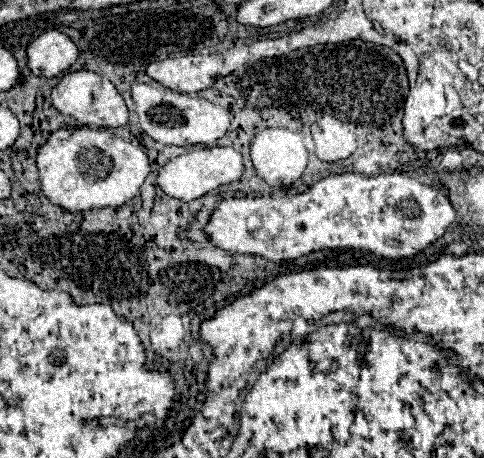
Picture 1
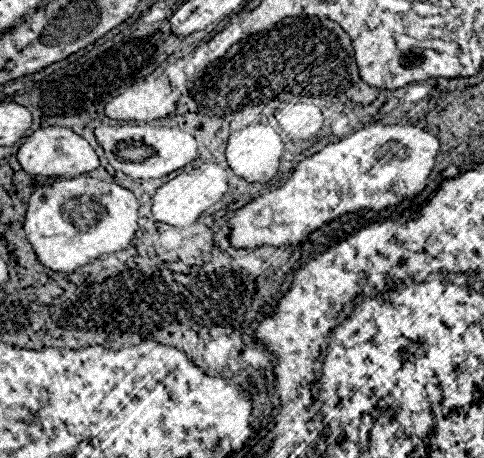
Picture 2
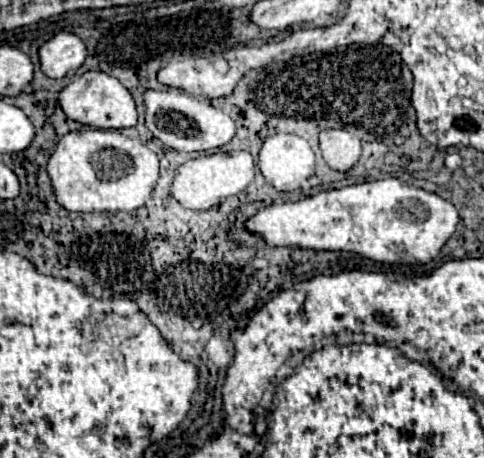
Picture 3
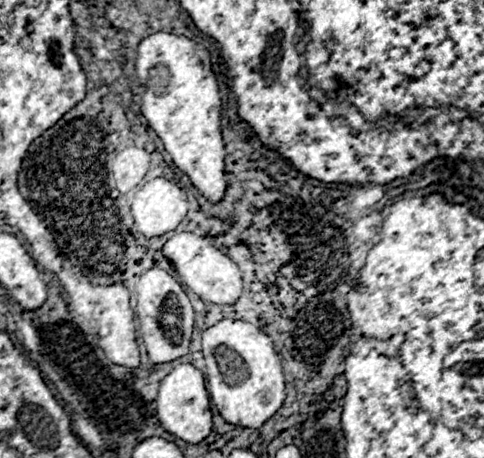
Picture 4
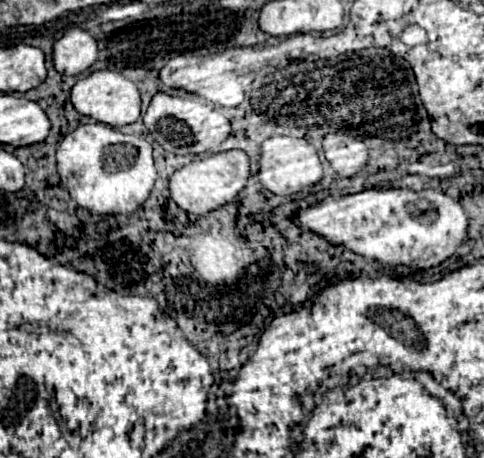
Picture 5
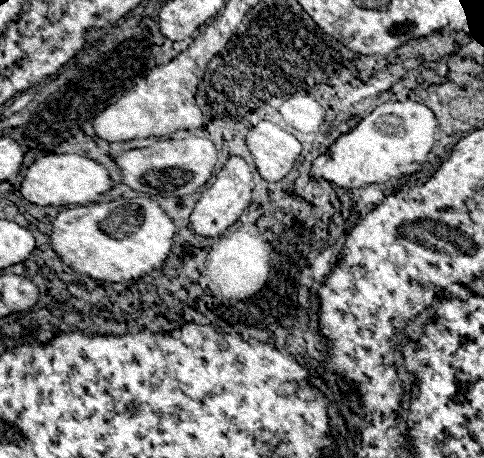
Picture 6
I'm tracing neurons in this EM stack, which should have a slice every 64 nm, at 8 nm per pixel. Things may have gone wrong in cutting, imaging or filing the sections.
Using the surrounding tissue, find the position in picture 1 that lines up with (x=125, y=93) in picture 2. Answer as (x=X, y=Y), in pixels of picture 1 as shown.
(x=179, y=60)

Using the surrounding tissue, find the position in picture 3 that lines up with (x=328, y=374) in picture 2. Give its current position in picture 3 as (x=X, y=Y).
(x=270, y=392)

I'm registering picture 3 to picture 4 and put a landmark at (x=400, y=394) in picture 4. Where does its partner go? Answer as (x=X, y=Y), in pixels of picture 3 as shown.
(x=22, y=312)

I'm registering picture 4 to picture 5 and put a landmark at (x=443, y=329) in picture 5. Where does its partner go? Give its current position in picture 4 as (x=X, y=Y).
(x=260, y=6)

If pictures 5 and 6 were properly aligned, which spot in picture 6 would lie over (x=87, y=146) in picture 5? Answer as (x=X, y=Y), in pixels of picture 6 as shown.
(x=72, y=232)

